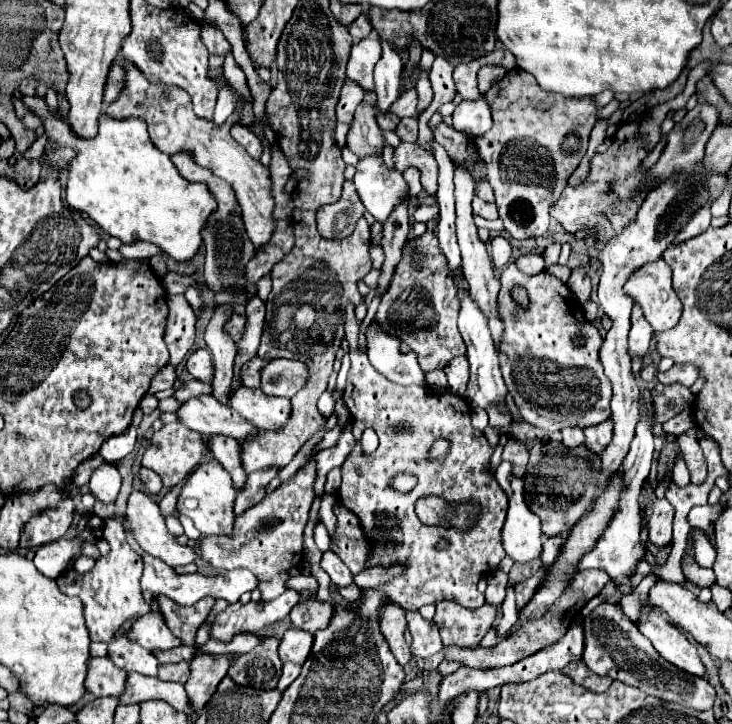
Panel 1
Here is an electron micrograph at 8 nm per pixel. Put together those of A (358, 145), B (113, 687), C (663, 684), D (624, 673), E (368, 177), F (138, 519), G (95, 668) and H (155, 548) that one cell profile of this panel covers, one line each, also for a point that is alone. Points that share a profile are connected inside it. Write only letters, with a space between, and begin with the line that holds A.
A
B G
C D
E
F H

